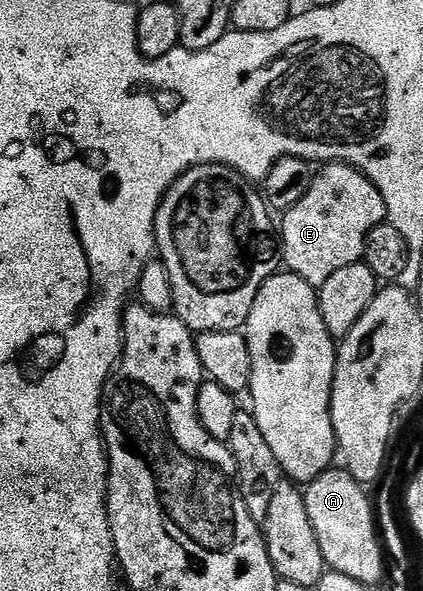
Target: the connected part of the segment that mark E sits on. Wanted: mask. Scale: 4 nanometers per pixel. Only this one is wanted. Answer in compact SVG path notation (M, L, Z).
M340 163L322 164L316 170L307 195L295 203L295 207L284 210L282 217L285 218L279 221L279 253L284 268L314 287L327 283L327 279L342 267L358 264L364 258L369 232L386 220L383 195L379 195L375 183L371 183L371 179L364 177L353 165Z

